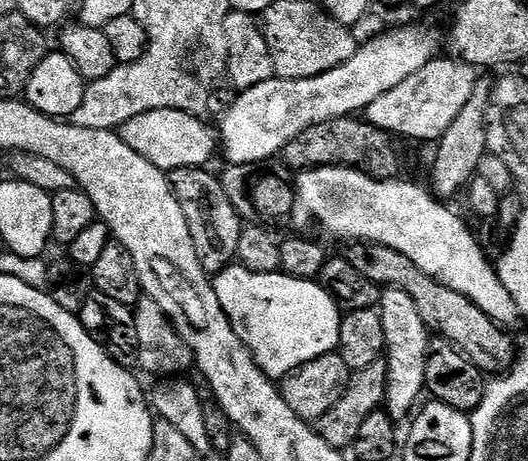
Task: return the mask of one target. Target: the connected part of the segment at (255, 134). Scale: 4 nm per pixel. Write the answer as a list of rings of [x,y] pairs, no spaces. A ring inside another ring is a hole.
[[[399,26],[396,30],[387,30],[384,34],[369,39],[367,43],[364,41],[349,60],[324,74],[309,76],[307,79],[273,77],[265,80],[265,84],[257,84],[242,91],[218,119],[217,138],[221,143],[221,154],[224,154],[228,158],[226,161],[233,166],[263,164],[282,155],[285,144],[305,132],[305,128],[316,126],[325,120],[358,115],[366,111],[367,106],[377,100],[377,96],[385,96],[389,88],[397,88],[397,84],[409,80],[413,72],[421,72],[421,68],[425,68],[425,64],[429,64],[440,53],[439,42],[441,46],[441,38],[431,30],[422,30],[419,26]]]

